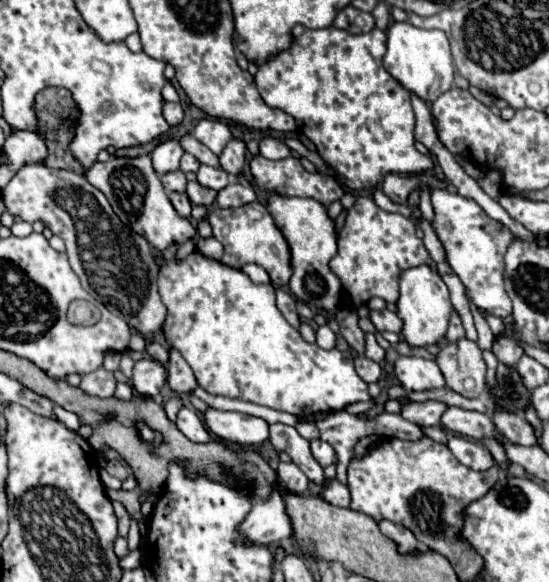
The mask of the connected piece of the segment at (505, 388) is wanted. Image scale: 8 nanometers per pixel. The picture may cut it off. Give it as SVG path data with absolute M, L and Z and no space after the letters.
M498 364L496 370L496 386L492 388L492 400L494 406L498 410L504 412L524 412L532 402L532 392L524 386L518 370L514 366L506 366L506 364Z

